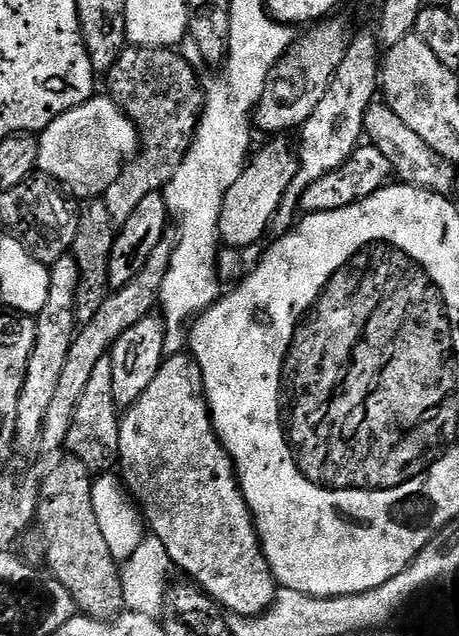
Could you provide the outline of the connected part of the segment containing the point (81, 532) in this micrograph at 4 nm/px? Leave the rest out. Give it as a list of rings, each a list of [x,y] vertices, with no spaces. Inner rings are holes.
[[[68,454],[40,480],[36,522],[40,524],[46,548],[46,562],[55,583],[63,586],[81,615],[94,620],[111,620],[123,611],[124,595],[119,561],[110,550],[108,539],[98,527],[94,512],[90,469]]]

